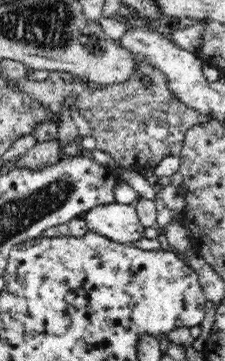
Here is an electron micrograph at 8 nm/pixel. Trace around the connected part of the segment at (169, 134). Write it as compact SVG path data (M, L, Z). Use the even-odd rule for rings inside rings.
M142 62L140 69L136 69L133 78L122 84L114 83L108 86L97 86L65 72L52 72L45 81L17 80L16 89L46 107L50 106L58 109L64 106L70 109L77 106L80 115L84 116L86 121L89 121L94 128L93 137L96 139L96 148L102 152L110 153L115 159L115 163L121 165L122 168L141 173L144 168L154 167L166 155L179 156L188 129L198 125L198 123L208 121L209 116L189 108L174 97L174 94L168 88L168 76L151 66L149 62Z

